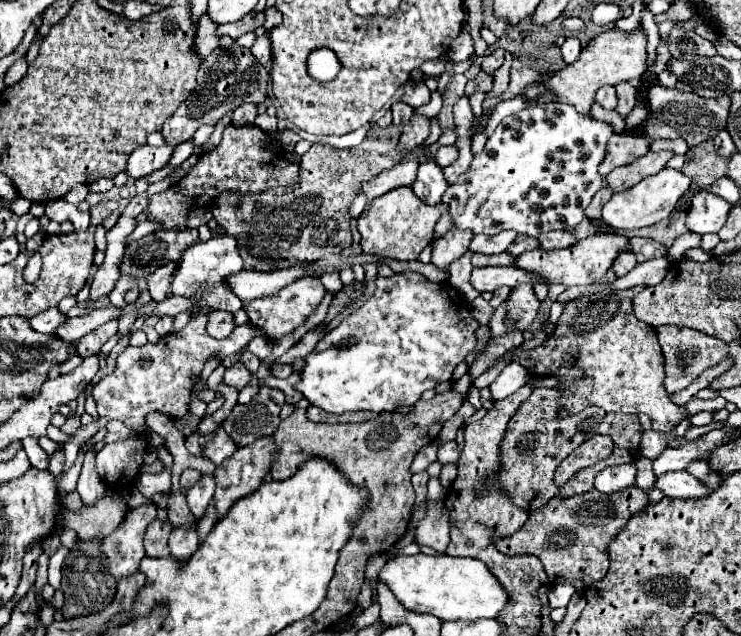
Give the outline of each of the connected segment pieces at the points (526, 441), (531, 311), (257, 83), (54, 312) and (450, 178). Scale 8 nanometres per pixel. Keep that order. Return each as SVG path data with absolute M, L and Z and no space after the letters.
M535 388L533 394L521 404L519 412L509 420L509 428L501 444L503 466L499 472L499 482L503 490L509 492L513 502L523 510L531 510L533 500L535 510L545 506L555 494L559 494L559 490L563 496L577 496L593 490L593 478L597 474L593 466L579 470L579 474L575 474L565 486L559 488L553 486L553 472L563 462L563 458L567 458L577 446L581 446L587 438L595 434L609 434L613 438L615 450L611 458L617 458L617 464L635 462L639 458L639 442L643 436L643 428L635 414L607 414L607 412L593 414L589 408L583 410L581 414L561 418L559 416L561 398L563 398L561 390Z
M519 284L509 294L509 308L507 314L517 322L517 328L523 332L531 326L539 312L539 298L535 296L531 284Z
M233 42L231 48L215 48L203 62L197 74L195 92L179 106L179 110L163 126L163 136L169 144L187 142L203 124L217 124L225 114L233 112L245 102L265 102L269 90L269 70L261 66L251 50Z
M49 308L37 314L35 318L31 318L31 328L43 334L51 334L57 326L61 326L61 322L67 322L67 314L59 312L57 308Z
M463 96L463 98L457 100L453 114L455 114L455 126L457 126L455 128L457 130L457 142L455 142L455 146L459 150L459 158L453 164L449 164L449 166L443 168L445 180L449 184L453 184L457 180L457 176L463 174L469 168L469 164L473 160L471 138L473 138L473 132L475 132L475 114L471 110L471 104L469 104L467 96Z

